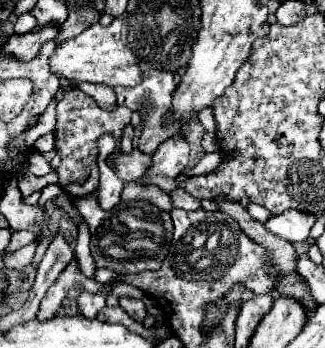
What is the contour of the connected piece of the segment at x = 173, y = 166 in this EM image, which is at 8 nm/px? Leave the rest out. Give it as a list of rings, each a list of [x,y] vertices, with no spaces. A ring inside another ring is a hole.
[[[175,136],[165,140],[157,152],[153,154],[153,166],[149,168],[149,174],[165,174],[171,178],[177,178],[181,170],[187,166],[189,158],[189,144],[183,136]]]

